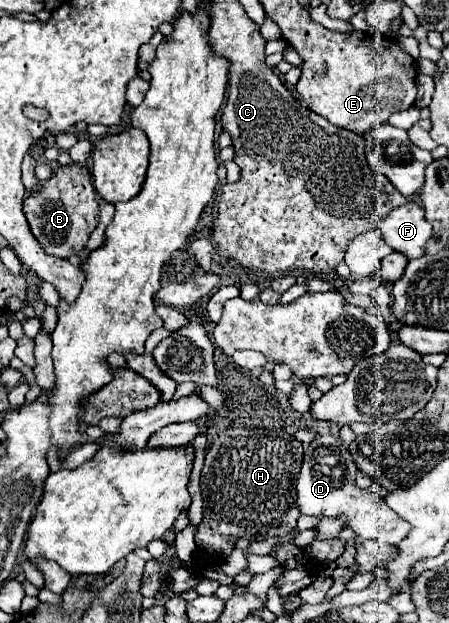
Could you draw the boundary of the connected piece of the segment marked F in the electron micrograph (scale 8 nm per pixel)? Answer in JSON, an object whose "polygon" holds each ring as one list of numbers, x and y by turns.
{"polygon":[[408,202,400,208,394,208,380,228,386,236,386,244,392,250,404,254,408,260,426,254,426,244,432,236,432,228,424,218,420,204]]}

